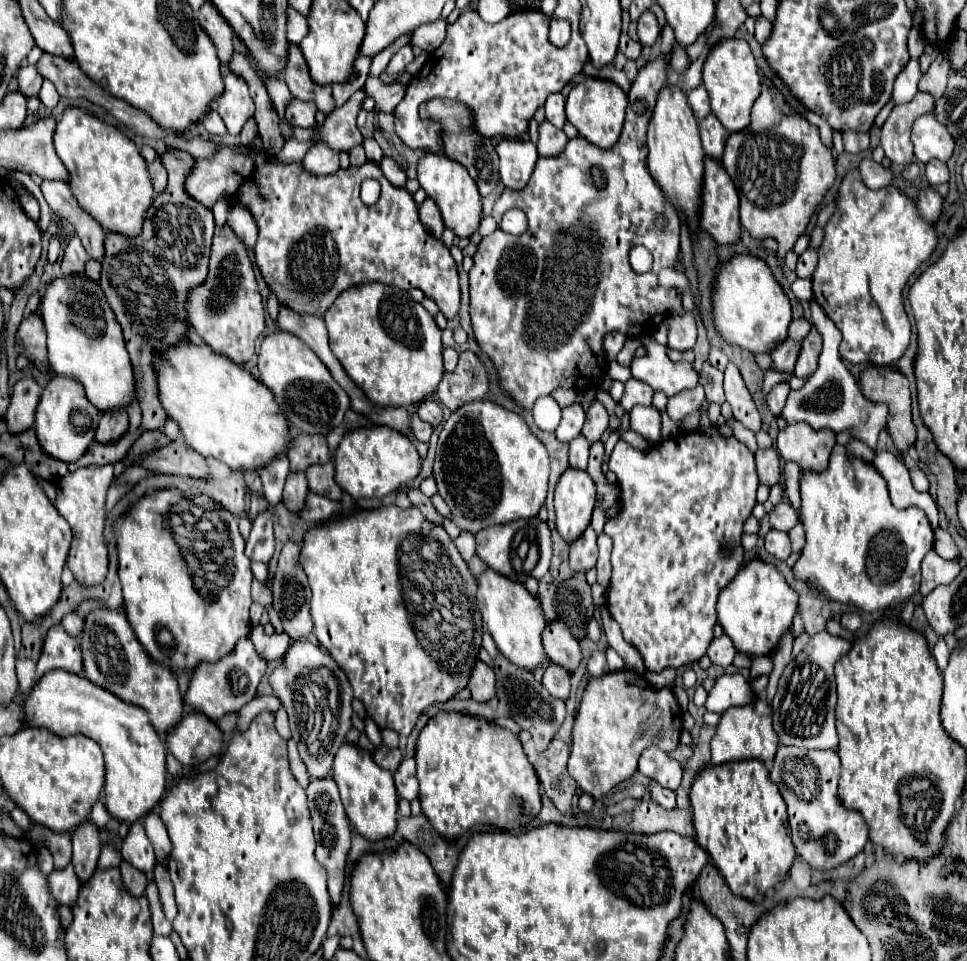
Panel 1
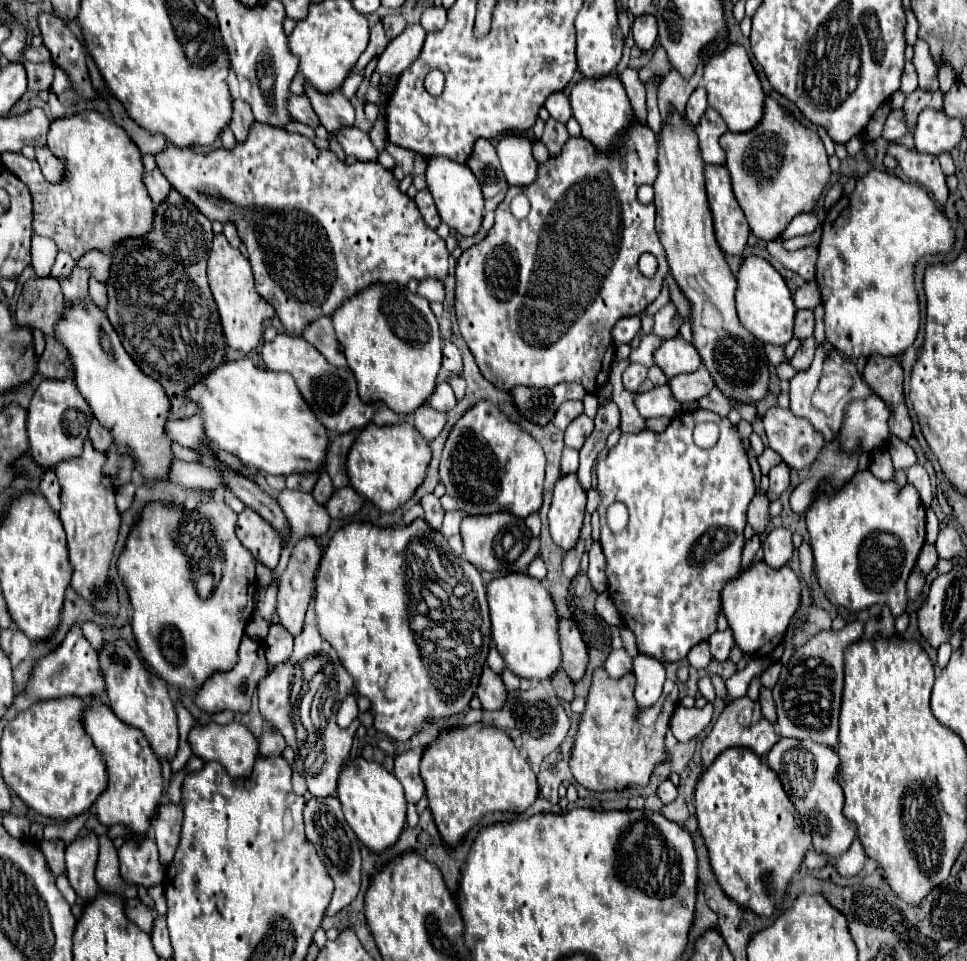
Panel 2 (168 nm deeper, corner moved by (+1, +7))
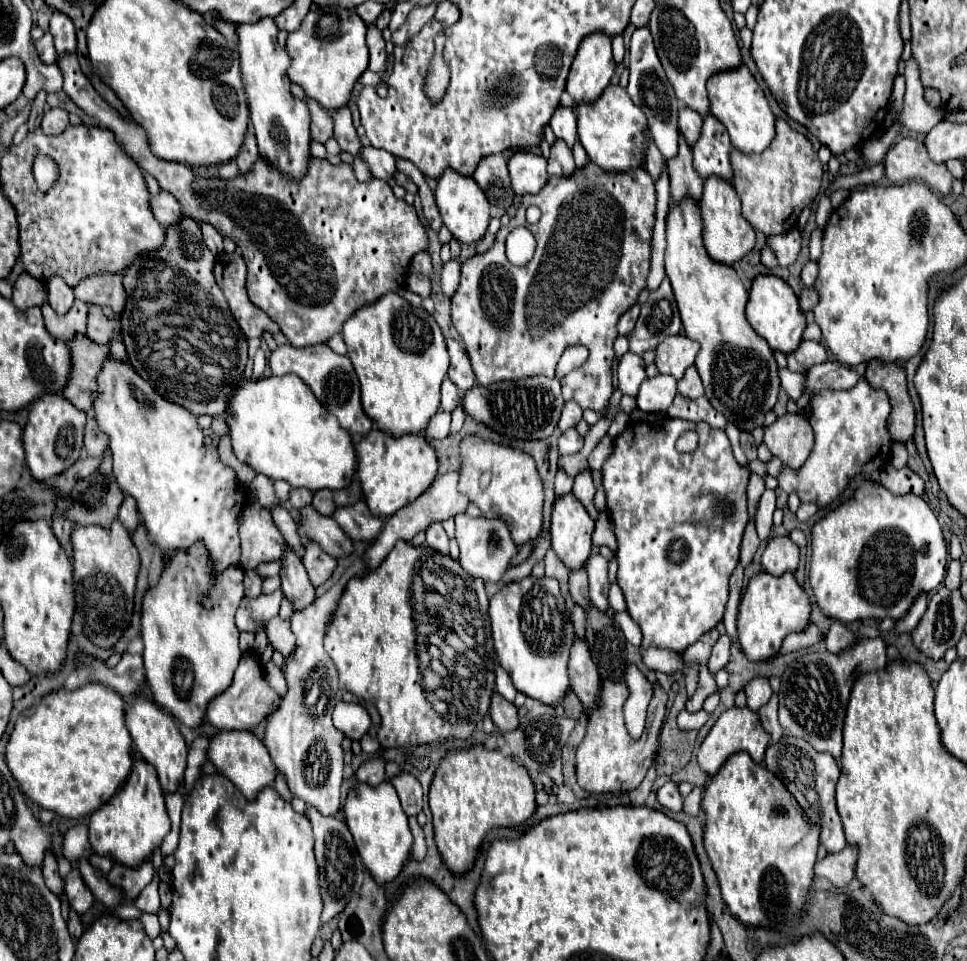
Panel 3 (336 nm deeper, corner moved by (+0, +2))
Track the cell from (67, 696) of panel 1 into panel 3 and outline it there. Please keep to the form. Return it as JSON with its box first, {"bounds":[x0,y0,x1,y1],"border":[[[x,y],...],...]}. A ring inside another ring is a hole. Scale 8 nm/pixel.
{"bounds":[89,758,171,866],"border":[[[135,758],[133,768],[121,786],[121,790],[99,810],[95,810],[89,818],[89,840],[97,854],[111,854],[115,862],[125,866],[137,866],[153,850],[163,842],[163,838],[171,830],[171,820],[167,814],[165,798],[161,784],[157,780],[157,772],[145,760]]]}

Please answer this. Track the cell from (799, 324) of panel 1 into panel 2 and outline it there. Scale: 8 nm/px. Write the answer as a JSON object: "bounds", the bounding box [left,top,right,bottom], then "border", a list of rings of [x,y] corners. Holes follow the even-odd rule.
{"bounds":[794,279,820,309],"border":[[[814,279],[798,287],[798,291],[794,293],[794,303],[798,309],[814,309],[820,305],[820,291]]]}

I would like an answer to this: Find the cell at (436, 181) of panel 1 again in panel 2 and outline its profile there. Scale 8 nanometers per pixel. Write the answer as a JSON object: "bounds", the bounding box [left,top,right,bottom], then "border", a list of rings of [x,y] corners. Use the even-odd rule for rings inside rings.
{"bounds":[426,159,484,235],"border":[[[428,159],[426,167],[426,181],[428,181],[428,191],[432,193],[438,213],[442,221],[456,229],[460,235],[474,235],[484,217],[484,197],[480,191],[480,183],[472,175],[468,165],[456,163],[452,159]]]}

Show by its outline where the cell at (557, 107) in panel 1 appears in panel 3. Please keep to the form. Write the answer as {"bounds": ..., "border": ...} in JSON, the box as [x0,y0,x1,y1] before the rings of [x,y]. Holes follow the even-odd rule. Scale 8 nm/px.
{"bounds":[549,106,577,148],"border":[[[559,106],[553,112],[549,124],[551,124],[555,136],[561,138],[561,140],[565,140],[567,146],[573,148],[573,144],[577,142],[577,116],[575,116],[575,110]]]}

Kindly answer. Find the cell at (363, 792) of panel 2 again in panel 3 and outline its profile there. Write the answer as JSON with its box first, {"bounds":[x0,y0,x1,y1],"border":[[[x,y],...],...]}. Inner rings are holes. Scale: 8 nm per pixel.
{"bounds":[345,780,413,884],"border":[[[389,780],[379,786],[357,784],[353,790],[349,790],[345,798],[345,822],[353,834],[357,852],[365,868],[373,874],[373,878],[379,884],[391,882],[407,862],[413,844],[413,836],[407,824],[407,814],[399,804],[399,796],[393,784]]]}

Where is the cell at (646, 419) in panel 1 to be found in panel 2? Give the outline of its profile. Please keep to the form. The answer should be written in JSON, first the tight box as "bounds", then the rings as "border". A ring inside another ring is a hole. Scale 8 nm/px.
{"bounds":[636,383,682,419],"border":[[[668,383],[658,385],[646,393],[636,395],[636,407],[644,419],[648,417],[674,417],[680,413],[682,405],[672,397]]]}

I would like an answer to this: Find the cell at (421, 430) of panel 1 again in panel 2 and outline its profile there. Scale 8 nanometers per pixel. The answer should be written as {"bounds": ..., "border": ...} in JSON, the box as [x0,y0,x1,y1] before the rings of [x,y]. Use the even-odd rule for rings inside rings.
{"bounds":[262,333,406,433],"border":[[[286,333],[276,335],[276,339],[272,343],[264,345],[262,359],[264,359],[268,369],[286,371],[296,379],[296,385],[298,385],[300,393],[304,395],[306,403],[312,407],[316,417],[324,423],[324,427],[330,433],[348,433],[352,429],[362,429],[368,423],[388,425],[388,423],[398,423],[398,421],[406,419],[406,417],[400,417],[400,415],[392,413],[384,405],[364,403],[358,397],[354,375],[348,369],[330,365],[326,361],[326,357],[314,345],[310,345],[304,337],[290,337]]]}

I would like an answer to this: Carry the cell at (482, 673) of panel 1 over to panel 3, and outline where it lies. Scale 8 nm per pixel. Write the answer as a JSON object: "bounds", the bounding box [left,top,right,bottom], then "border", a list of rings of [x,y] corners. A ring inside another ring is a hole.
{"bounds":[489,692,519,732],"border":[[[493,692],[493,696],[491,696],[489,714],[491,714],[495,726],[497,726],[499,730],[503,730],[503,732],[513,730],[513,728],[517,728],[517,724],[519,724],[519,716],[517,716],[515,704],[509,702],[509,700],[505,700],[499,692]]]}

